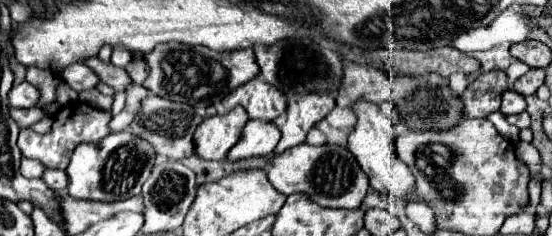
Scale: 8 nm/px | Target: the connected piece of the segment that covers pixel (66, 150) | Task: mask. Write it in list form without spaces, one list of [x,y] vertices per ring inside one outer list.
[[[70,102],[62,106],[62,110],[56,116],[56,122],[52,126],[50,134],[38,134],[32,128],[22,128],[18,134],[18,148],[24,158],[32,158],[42,162],[46,168],[58,168],[64,170],[68,166],[68,160],[78,144],[94,144],[100,142],[108,134],[108,120],[112,118],[110,112],[92,108],[86,102]]]

